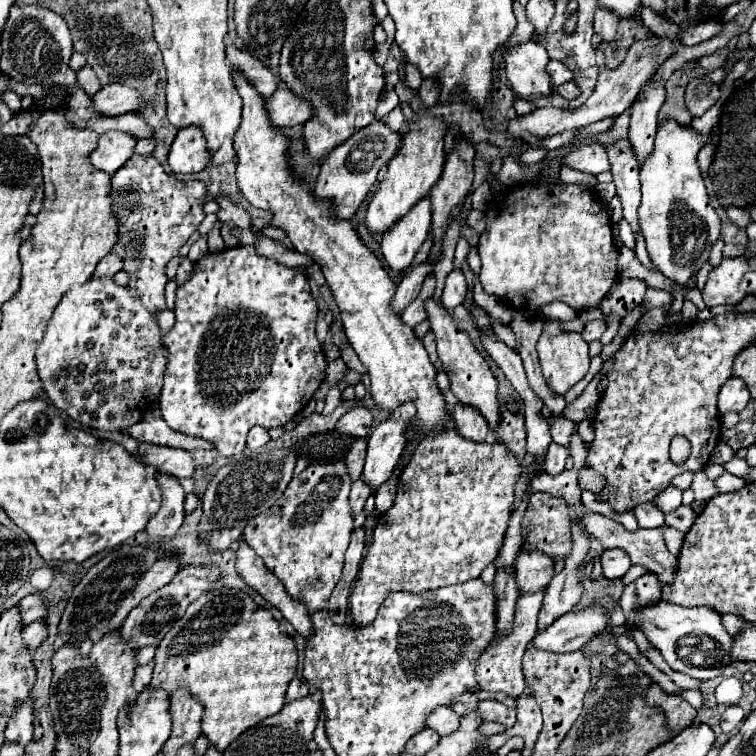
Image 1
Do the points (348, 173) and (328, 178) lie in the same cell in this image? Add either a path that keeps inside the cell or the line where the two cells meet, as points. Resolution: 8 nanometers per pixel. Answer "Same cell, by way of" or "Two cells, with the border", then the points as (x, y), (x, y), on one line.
Same cell, by way of (339, 178)

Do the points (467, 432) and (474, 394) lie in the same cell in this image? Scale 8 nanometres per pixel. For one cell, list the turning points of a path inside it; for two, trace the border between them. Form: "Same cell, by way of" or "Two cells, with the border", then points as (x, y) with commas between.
Two cells, with the border (458, 402), (466, 403), (472, 408), (478, 409), (487, 420), (490, 429)

